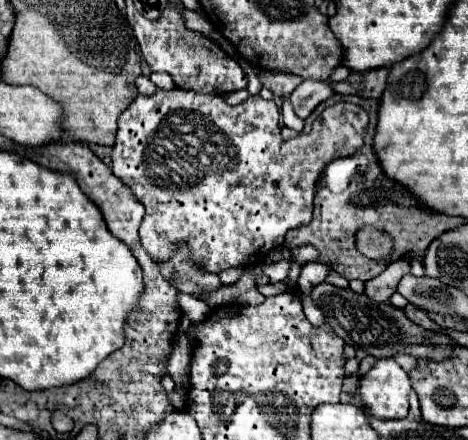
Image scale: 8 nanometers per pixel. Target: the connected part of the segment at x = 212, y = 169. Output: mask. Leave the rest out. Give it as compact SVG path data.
M157 89L151 97L139 95L119 115L111 169L145 205L139 237L147 253L165 261L177 253L177 245L185 243L197 267L219 273L229 267L259 263L257 259L261 255L281 247L279 243L283 243L287 231L311 223L317 177L327 163L349 157L363 145L367 123L369 117L359 105L335 103L315 119L311 133L283 141L275 101L265 101L255 95L233 107L227 105L221 95L213 93Z

